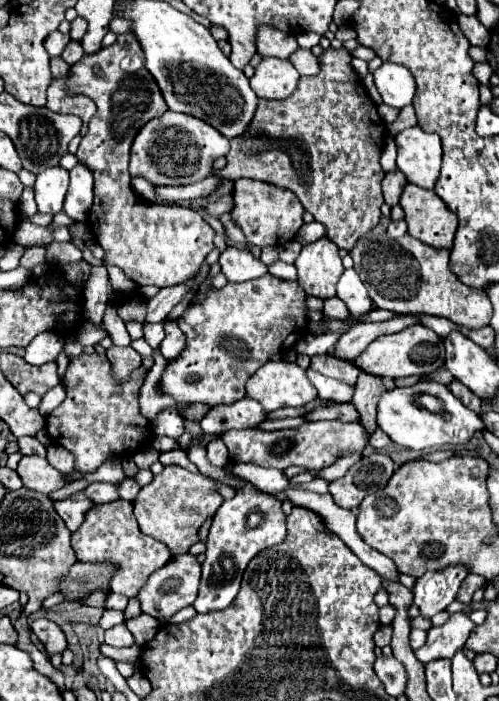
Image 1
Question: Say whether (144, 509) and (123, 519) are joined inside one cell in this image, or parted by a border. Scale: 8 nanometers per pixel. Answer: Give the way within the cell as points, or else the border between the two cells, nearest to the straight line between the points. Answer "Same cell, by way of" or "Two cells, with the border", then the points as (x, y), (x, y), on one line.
Two cells, with the border (132, 502), (134, 504), (134, 515), (141, 532), (166, 544), (174, 556)

